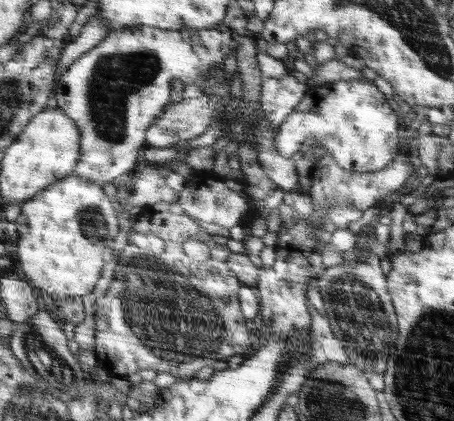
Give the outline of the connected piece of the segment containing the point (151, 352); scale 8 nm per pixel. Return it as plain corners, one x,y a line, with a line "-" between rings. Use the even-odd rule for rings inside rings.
158,202
154,205
142,206
140,219
136,221
135,224
136,226
132,224
132,228
134,228
136,232
142,232
142,234
156,234
158,238
164,240
166,248
164,248
164,252
162,252
160,256
156,254
156,258
154,258
154,260
156,260
156,266
150,266
150,248
148,248
148,246
140,246
140,248
130,246
130,248
124,248
124,250
122,250
122,254
120,254
120,264
116,266
116,276
114,276
110,288
108,288
106,294
97,298
96,302
94,302
94,322
96,330
94,353
97,358
97,364
116,377
137,380
137,373
139,370
151,368
158,373
168,372
173,374
178,380
188,380
192,379
200,368
204,368
204,366
212,367
216,360
226,361
227,358
234,356
234,354
242,355
244,352
248,352
248,350
250,350
250,342
254,342
254,339
250,339
250,330
246,327
247,320
244,319
244,315
240,310
238,290
241,288
242,284
236,279
236,276
230,272
227,265
228,257
233,252
226,245
216,243
208,230
204,227
200,227
195,220
188,216
188,214
185,214
184,210
177,202
-
188,239
200,240
206,243
206,245
210,247
210,260
206,260
206,262
194,262
194,260
190,260
190,258
184,254
184,250
182,250
182,242
186,242

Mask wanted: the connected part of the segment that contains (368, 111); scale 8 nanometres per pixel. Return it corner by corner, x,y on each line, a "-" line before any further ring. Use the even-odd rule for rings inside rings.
338,80
331,84
314,86
302,98
302,102
294,108
294,112
286,117
279,126
279,132
273,139
273,150
283,158
290,159
300,151
303,143
312,143
314,146
322,145
328,154
343,170
348,172
377,172
383,170
397,154
399,142
398,120
396,113
387,103
387,97
374,82
370,80

